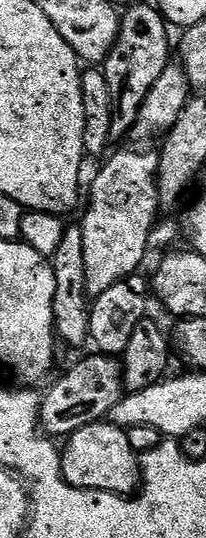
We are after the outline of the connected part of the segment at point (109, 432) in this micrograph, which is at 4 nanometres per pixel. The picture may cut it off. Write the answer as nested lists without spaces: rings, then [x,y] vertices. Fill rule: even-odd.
[[[106,420],[71,434],[61,453],[63,478],[70,486],[81,490],[133,495],[141,485],[141,461],[130,438],[127,431]]]

